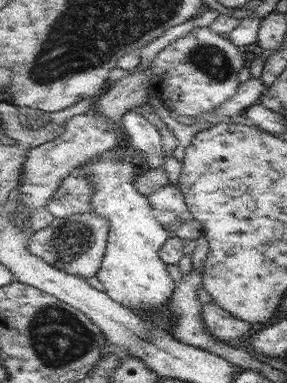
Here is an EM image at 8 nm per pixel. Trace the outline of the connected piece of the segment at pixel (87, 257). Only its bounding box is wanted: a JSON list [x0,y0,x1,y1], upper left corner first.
[30,210,111,278]

